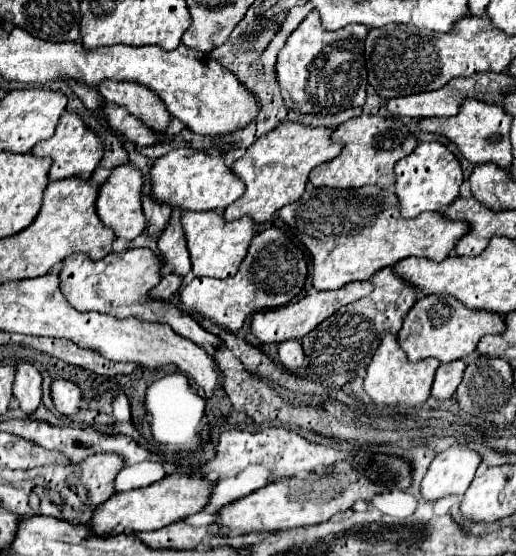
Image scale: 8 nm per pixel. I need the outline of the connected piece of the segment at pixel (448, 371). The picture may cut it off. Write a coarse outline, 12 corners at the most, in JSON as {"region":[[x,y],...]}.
{"region":[[462,359],[440,363],[432,395],[454,397],[466,363]]}

